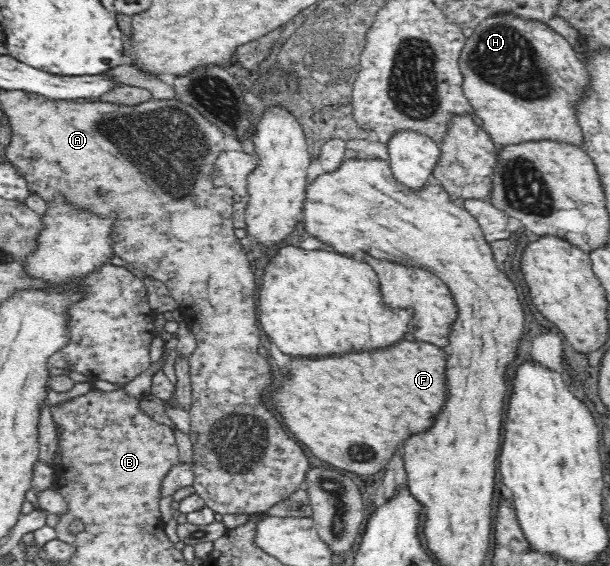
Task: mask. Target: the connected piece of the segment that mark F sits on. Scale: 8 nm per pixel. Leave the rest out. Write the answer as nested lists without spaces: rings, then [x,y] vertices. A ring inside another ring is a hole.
[[[406,339],[370,352],[354,351],[330,358],[290,357],[290,370],[284,371],[280,386],[269,392],[269,401],[280,412],[285,428],[291,430],[318,460],[341,472],[368,476],[386,469],[400,442],[433,426],[447,399],[446,361],[442,348]]]

